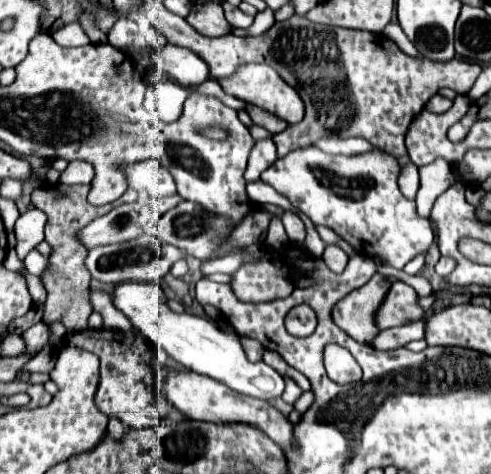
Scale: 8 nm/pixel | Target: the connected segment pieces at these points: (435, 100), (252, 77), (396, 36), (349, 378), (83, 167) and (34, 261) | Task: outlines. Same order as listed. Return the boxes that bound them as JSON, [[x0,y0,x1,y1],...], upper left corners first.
[[427,94,451,114],[217,64,305,124],[383,20,419,56],[325,344,362,384],[61,160,93,184],[25,250,47,276]]

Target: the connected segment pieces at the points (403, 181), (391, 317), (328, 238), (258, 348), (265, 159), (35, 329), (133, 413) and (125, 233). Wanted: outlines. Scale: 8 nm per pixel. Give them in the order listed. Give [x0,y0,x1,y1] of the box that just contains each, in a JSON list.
[[399,162,419,198],[375,284,425,328],[315,226,358,258],[243,338,263,362],[245,138,277,182],[23,322,49,354],[59,330,183,428],[79,194,183,250]]

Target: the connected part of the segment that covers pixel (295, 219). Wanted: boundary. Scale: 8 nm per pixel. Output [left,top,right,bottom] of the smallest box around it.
[281,210,307,244]

